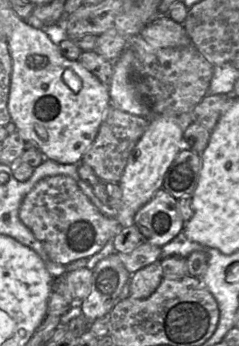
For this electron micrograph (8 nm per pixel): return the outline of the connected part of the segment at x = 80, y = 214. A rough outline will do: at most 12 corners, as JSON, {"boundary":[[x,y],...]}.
{"boundary":[[66,175],[41,179],[19,218],[50,259],[88,259],[122,230]]}

